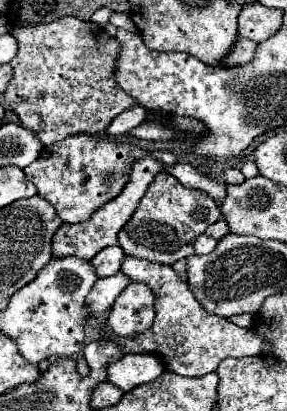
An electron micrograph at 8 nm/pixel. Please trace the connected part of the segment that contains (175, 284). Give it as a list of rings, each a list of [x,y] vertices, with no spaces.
[[[125,256],[121,270],[133,282],[145,282],[155,292],[155,296],[157,296],[155,322],[153,322],[151,330],[147,330],[135,338],[113,338],[105,328],[101,328],[103,338],[123,344],[123,348],[133,354],[139,354],[139,352],[157,354],[159,352],[159,358],[165,364],[165,368],[175,374],[181,374],[181,376],[205,376],[209,372],[215,372],[219,362],[229,356],[241,358],[241,356],[271,354],[271,346],[267,344],[267,340],[261,340],[261,336],[257,332],[253,332],[251,328],[241,328],[227,318],[207,312],[197,302],[197,298],[189,290],[187,282],[183,282],[171,266],[153,264],[147,260]]]

